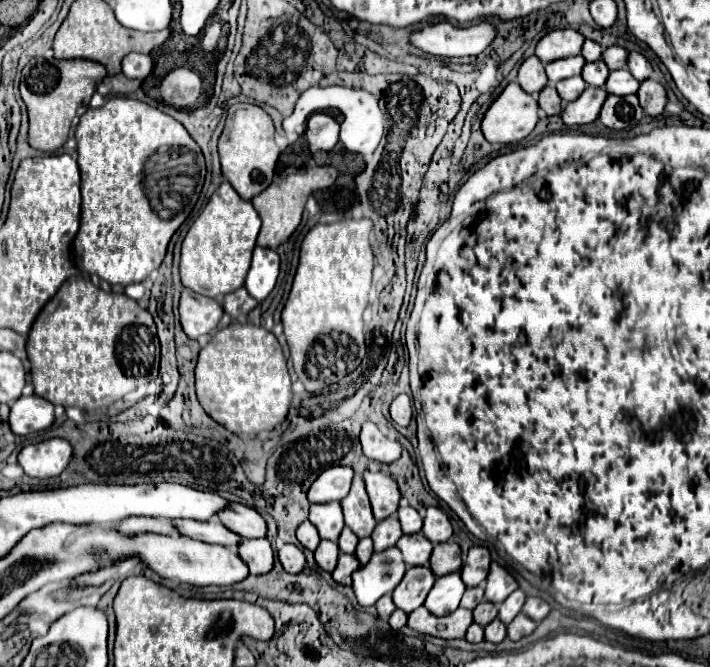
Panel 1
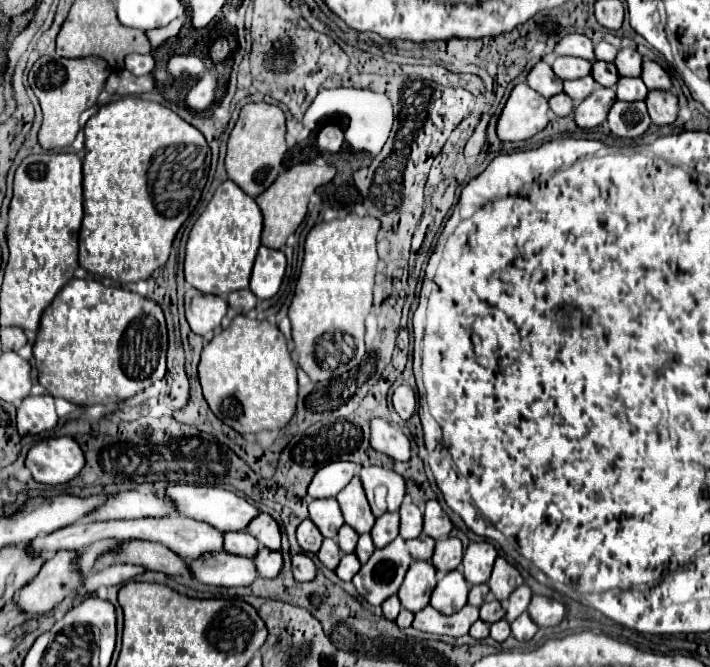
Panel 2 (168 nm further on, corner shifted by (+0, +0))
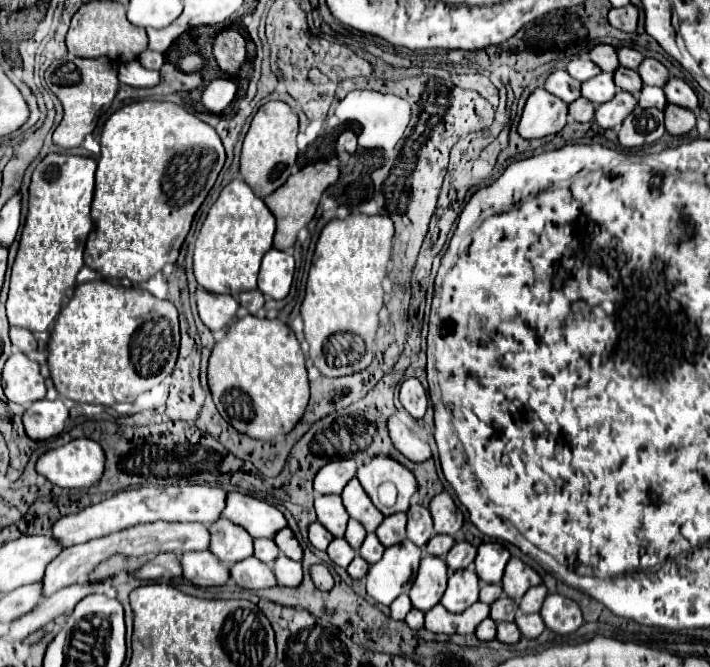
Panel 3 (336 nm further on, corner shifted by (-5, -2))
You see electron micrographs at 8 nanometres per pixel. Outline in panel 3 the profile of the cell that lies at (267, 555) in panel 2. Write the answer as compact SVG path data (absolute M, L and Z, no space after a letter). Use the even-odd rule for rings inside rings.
M281 555L275 561L273 573L275 573L279 585L285 585L285 587L297 587L303 581L303 567L285 555Z

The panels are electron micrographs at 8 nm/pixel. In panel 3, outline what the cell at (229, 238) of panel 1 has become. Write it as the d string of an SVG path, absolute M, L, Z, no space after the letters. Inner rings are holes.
M233 179L209 209L199 237L195 241L193 271L197 283L209 293L239 295L257 287L257 273L263 255L273 245L275 217L265 201L253 195L251 187L243 179Z

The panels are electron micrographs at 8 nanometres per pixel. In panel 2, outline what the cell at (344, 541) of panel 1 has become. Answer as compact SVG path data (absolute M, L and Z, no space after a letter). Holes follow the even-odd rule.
M342 525L340 531L338 531L336 541L338 541L342 553L354 553L354 547L356 547L356 541L358 541L358 533L350 525Z

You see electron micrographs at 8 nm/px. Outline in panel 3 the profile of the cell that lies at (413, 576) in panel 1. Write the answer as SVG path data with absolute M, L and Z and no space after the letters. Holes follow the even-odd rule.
M425 555L421 559L417 577L413 581L411 587L411 603L415 609L421 611L429 611L431 607L435 607L447 587L447 565L441 557L433 557L433 555Z

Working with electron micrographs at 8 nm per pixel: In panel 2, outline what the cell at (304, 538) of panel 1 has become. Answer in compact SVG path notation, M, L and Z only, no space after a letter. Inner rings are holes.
M304 519L300 525L298 525L298 531L296 531L296 539L300 543L300 547L304 551L310 551L310 553L318 553L320 545L322 545L322 535L318 531L318 527L310 521L310 519Z

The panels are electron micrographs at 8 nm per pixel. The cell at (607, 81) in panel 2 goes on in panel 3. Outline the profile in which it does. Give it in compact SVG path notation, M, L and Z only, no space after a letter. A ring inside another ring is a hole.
M619 67L615 73L613 73L613 79L615 79L615 85L623 91L629 91L633 95L637 95L643 87L643 81L639 77L639 73L631 71L631 69L625 69L625 67Z

